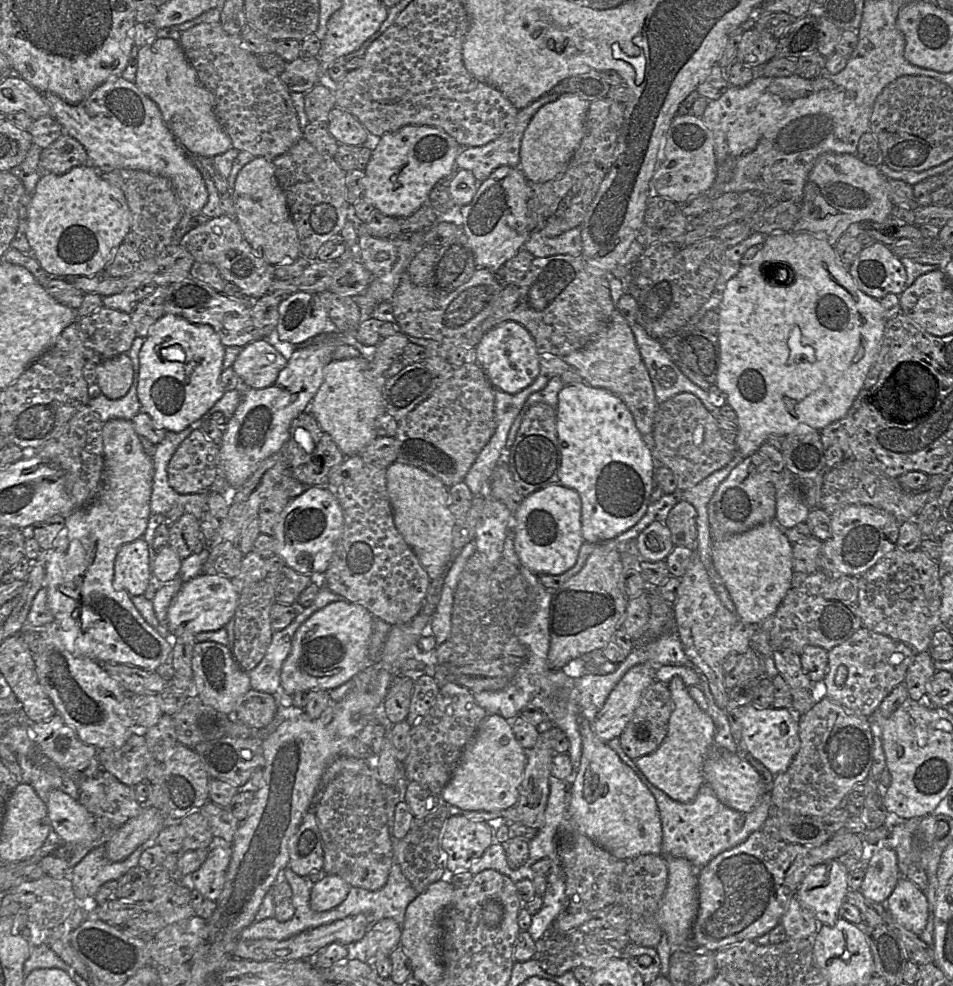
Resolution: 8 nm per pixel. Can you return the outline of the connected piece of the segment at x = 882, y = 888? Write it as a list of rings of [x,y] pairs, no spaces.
[[[881,845],[874,851],[866,866],[860,891],[867,899],[884,904],[901,876],[896,852]]]

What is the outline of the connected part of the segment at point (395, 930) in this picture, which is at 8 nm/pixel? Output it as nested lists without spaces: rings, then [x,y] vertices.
[[[391,918],[382,919],[374,924],[366,933],[366,957],[372,968],[379,959],[389,957],[401,946],[402,927]]]

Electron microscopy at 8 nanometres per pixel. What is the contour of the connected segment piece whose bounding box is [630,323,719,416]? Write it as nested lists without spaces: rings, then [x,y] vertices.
[[[638,323],[632,324],[630,327],[635,336],[641,357],[649,372],[657,403],[660,405],[679,393],[691,393],[702,401],[710,413],[712,413],[714,416],[717,416],[719,408],[714,406],[709,401],[708,391],[705,391],[694,384],[678,368],[680,366],[678,363],[680,362],[675,352],[677,349],[679,351],[679,341],[681,340],[681,334],[675,334],[667,339],[657,340],[650,337],[645,329]]]

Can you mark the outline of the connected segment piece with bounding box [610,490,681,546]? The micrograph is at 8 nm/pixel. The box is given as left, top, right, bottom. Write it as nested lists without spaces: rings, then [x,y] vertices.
[[[676,490],[672,494],[663,494],[660,499],[650,503],[645,515],[630,529],[618,535],[614,541],[621,546],[631,539],[637,539],[638,535],[651,523],[665,521],[671,509],[681,501],[681,492]]]

